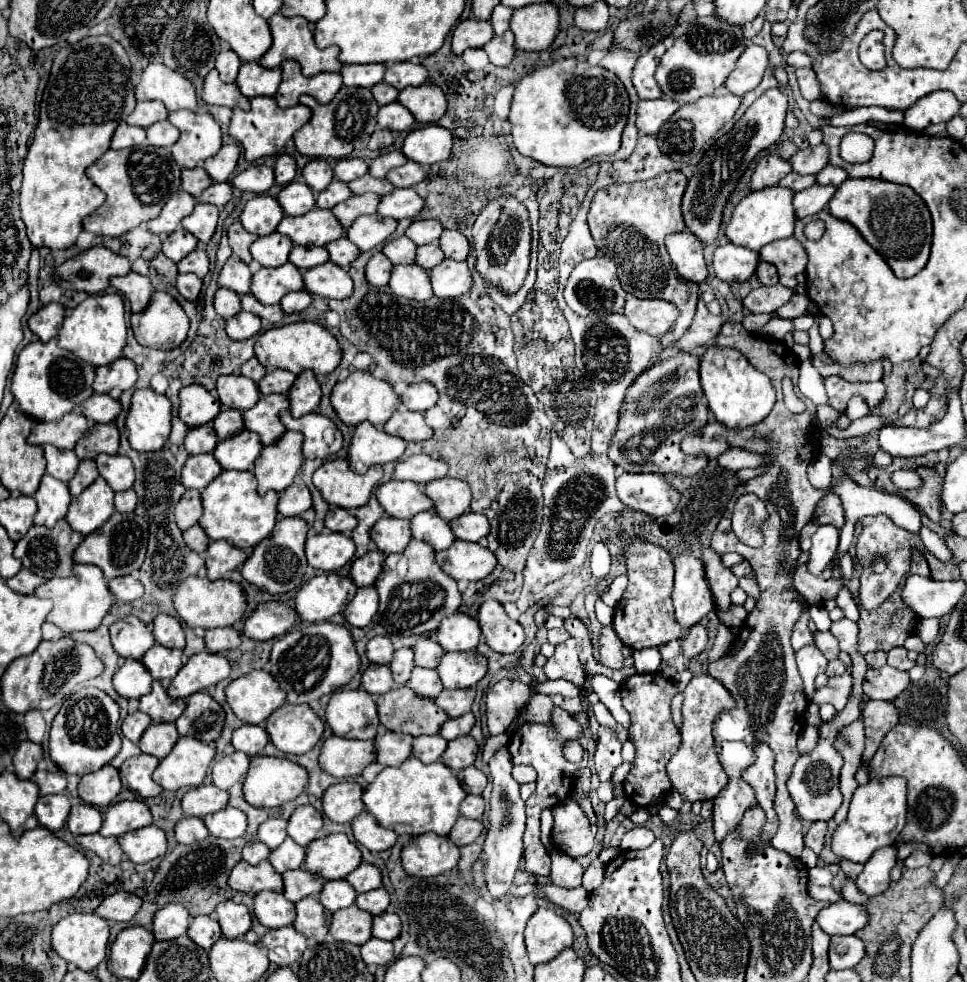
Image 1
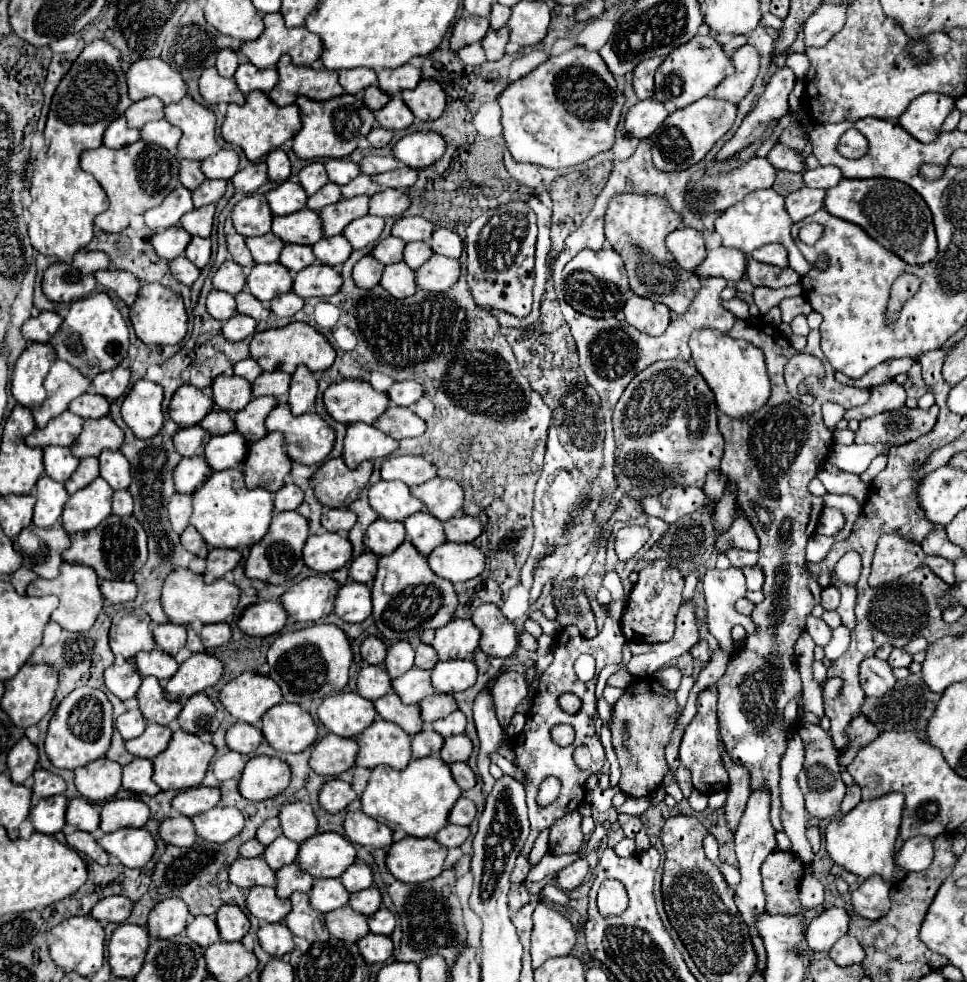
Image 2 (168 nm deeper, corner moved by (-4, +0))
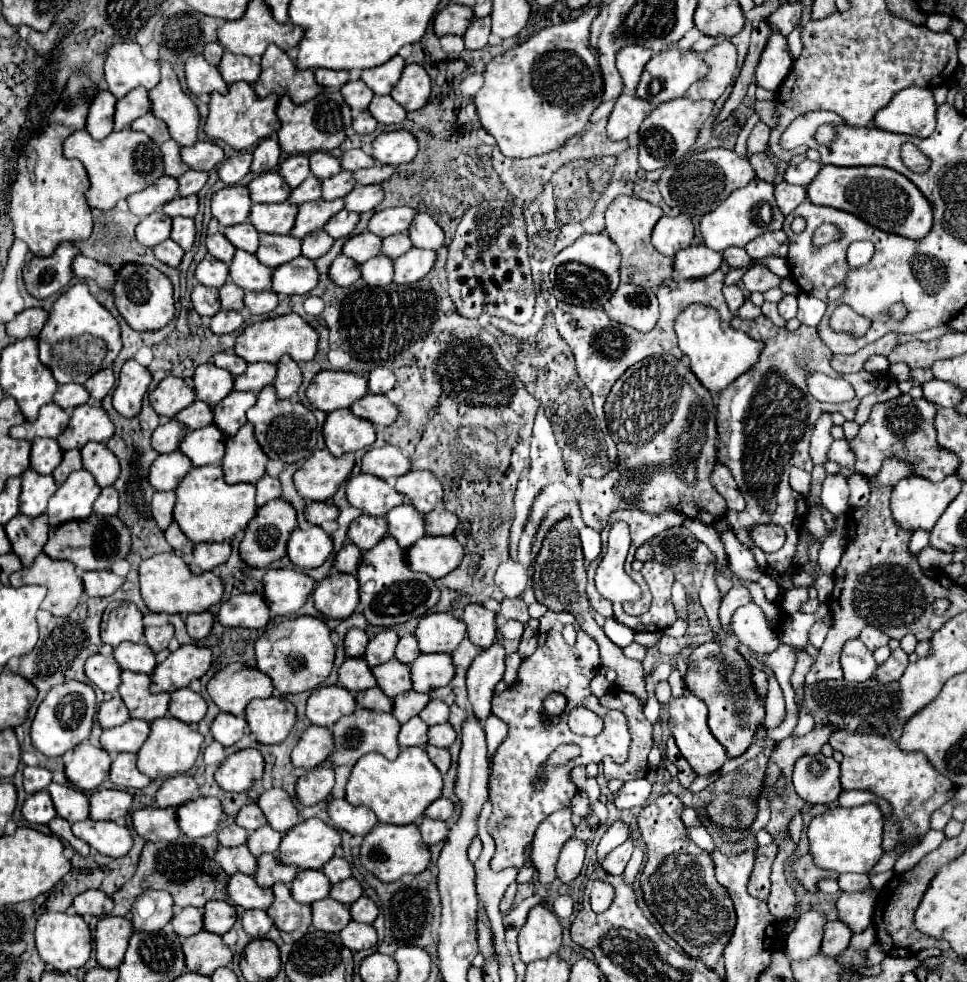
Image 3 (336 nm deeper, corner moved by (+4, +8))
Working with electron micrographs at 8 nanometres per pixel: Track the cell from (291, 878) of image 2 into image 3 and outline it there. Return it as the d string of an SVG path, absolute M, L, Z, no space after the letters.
M277 854L259 856L257 862L259 862L259 868L257 868L257 872L255 872L255 880L257 880L257 884L263 886L263 888L273 886L275 882L291 884L291 882L293 882L293 876L297 876L297 870L299 870L299 868L291 868L291 866L287 866L287 864L281 864L281 862L277 860Z

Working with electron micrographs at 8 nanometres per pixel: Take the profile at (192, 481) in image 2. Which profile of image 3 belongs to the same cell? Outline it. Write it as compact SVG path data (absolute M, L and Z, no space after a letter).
M179 450L161 454L149 470L149 482L155 490L175 490L191 468L193 464L189 464L189 458Z

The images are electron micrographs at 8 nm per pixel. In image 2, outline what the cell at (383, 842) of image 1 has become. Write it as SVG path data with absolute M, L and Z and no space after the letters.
M347 812L343 822L345 834L351 842L361 846L373 846L373 848L387 848L393 842L393 832L379 824L377 820L365 816L365 812Z

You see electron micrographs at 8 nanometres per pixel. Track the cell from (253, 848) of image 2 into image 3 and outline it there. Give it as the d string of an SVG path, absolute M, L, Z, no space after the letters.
M233 824L233 826L219 832L221 846L241 846L241 844L247 844L247 838L249 838L247 830L239 828L237 824Z

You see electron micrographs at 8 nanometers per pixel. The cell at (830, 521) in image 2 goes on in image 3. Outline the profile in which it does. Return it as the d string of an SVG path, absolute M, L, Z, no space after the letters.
M829 474L825 478L821 502L833 516L847 514L847 510L849 510L849 488L847 488L847 478L843 474L835 474L835 476Z

